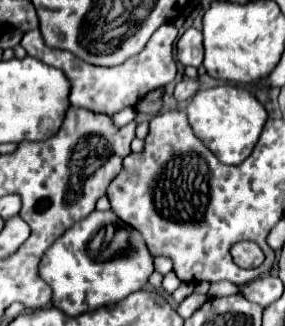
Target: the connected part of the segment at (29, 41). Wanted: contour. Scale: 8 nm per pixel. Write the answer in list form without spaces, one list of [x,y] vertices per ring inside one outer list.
[[[164,24],[160,30],[152,34],[144,50],[132,58],[128,58],[124,64],[112,66],[112,68],[100,68],[94,64],[88,64],[80,58],[76,58],[70,52],[48,48],[42,40],[40,30],[26,32],[22,38],[22,46],[26,48],[28,56],[42,60],[48,66],[54,66],[64,72],[64,76],[70,80],[70,104],[78,108],[86,108],[92,112],[102,114],[114,114],[126,106],[136,106],[148,92],[152,92],[158,86],[166,86],[176,76],[176,60],[172,56],[172,46],[178,36],[178,28],[174,24]]]

